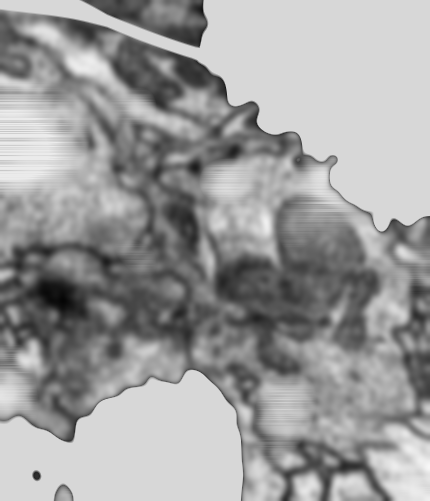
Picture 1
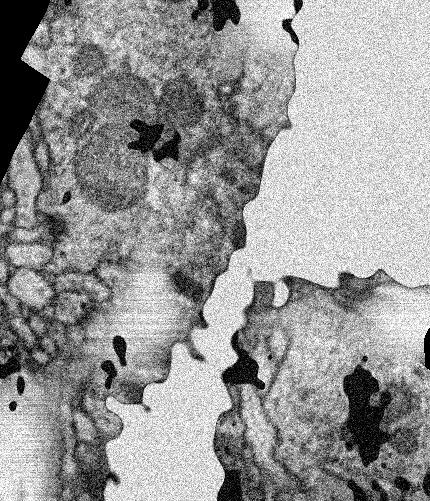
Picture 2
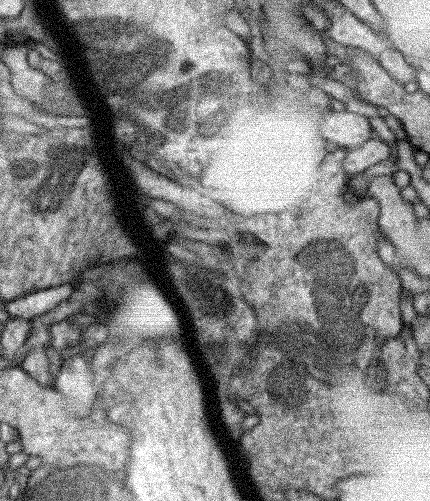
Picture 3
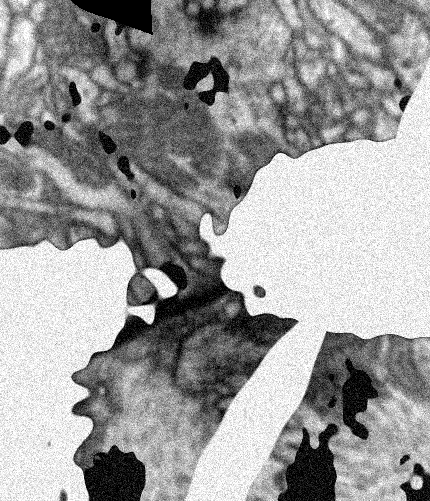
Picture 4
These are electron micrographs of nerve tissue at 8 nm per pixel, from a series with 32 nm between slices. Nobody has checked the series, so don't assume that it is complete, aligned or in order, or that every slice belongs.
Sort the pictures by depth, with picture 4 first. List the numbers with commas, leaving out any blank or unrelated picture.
4, 1, 3, 2

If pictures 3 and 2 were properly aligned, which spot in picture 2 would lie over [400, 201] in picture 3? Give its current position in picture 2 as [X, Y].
[16, 194]

